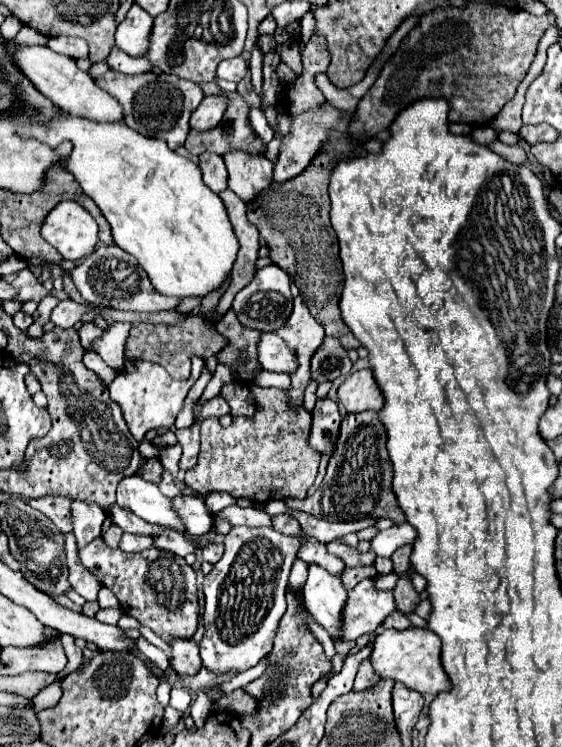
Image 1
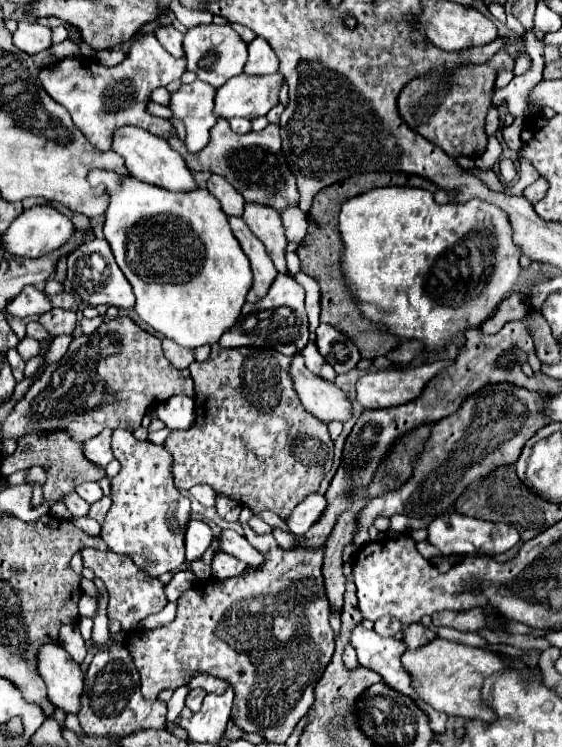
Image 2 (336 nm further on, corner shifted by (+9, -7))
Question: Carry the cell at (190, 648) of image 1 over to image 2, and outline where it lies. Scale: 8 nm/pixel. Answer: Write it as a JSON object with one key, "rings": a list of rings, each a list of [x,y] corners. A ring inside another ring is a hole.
{"rings":[[[192,689],[190,693],[188,693],[188,697],[186,697],[186,707],[190,709],[190,711],[194,711],[194,713],[198,713],[200,711],[200,707],[202,707],[202,699],[204,699],[204,691],[202,689]]]}

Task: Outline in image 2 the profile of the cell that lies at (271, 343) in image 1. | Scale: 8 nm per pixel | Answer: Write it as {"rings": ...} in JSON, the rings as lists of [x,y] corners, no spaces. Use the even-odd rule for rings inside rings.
{"rings":[[[298,353],[292,357],[290,365],[290,379],[294,383],[294,391],[298,393],[300,403],[306,411],[310,411],[320,421],[328,423],[332,419],[346,421],[350,417],[350,401],[344,391],[336,385],[326,383],[318,375],[312,375],[306,365],[304,357]]]}

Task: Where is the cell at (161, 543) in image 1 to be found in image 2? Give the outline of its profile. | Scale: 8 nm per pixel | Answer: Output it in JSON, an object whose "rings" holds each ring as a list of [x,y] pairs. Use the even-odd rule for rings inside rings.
{"rings":[[[102,497],[98,503],[92,503],[92,505],[90,505],[88,517],[92,517],[92,519],[98,521],[98,523],[104,523],[104,517],[106,517],[110,505],[112,505],[112,501],[110,501],[108,497]]]}

